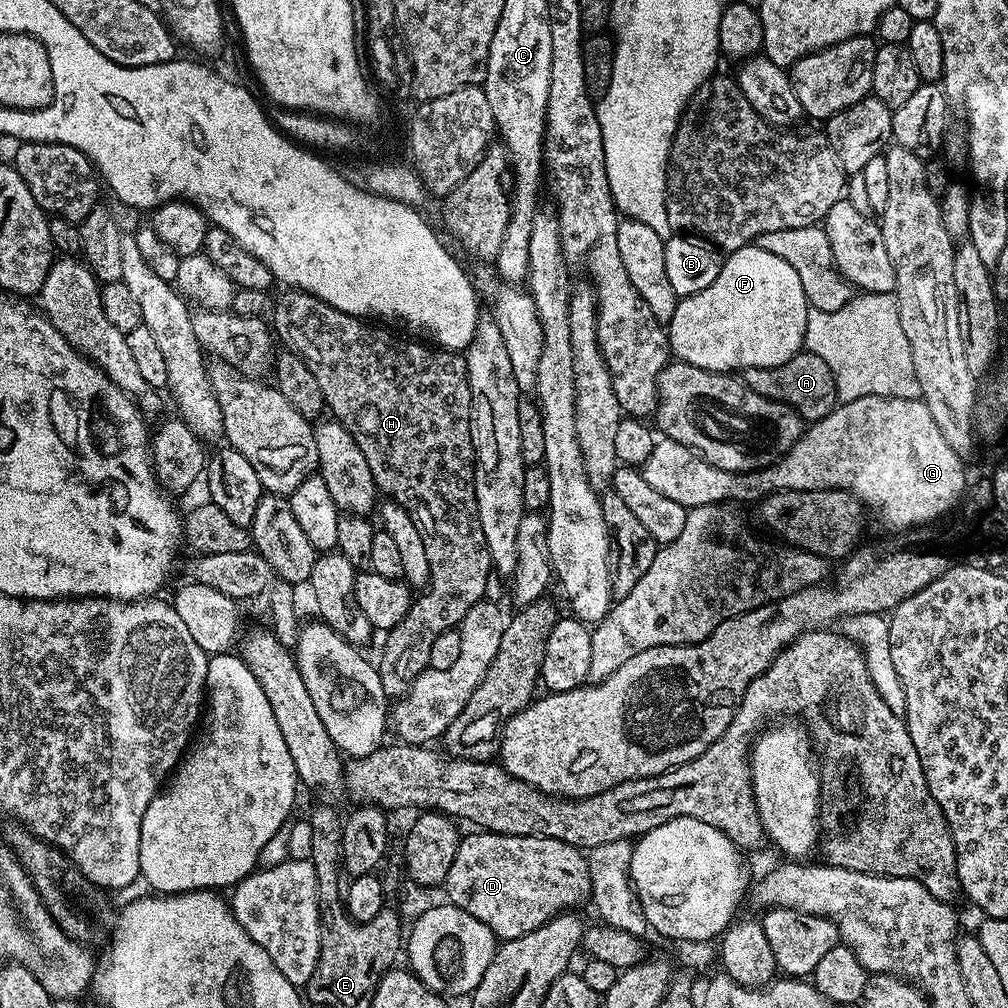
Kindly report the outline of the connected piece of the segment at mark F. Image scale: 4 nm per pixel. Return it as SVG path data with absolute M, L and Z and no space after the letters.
M755 243L747 244L737 252L727 253L722 270L718 270L718 278L714 278L706 290L677 299L674 314L666 325L668 346L677 361L711 372L732 374L754 366L780 366L790 362L790 358L804 348L809 307L797 272L778 258L778 254L770 254L770 250L762 250Z

